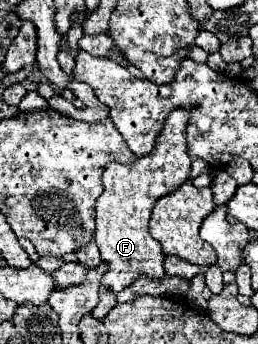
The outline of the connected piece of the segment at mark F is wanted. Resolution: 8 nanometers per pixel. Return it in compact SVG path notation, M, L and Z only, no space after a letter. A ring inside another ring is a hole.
M174 109L174 113L168 115L164 129L160 131L160 137L156 141L154 151L148 157L136 157L134 163L128 165L120 165L120 163L110 163L102 175L102 183L104 183L104 193L98 197L96 201L96 233L94 233L94 241L102 253L102 261L108 265L108 271L102 279L102 287L100 287L100 303L96 305L96 309L92 311L92 315L96 319L104 319L110 309L116 307L116 295L130 287L138 277L146 275L150 279L162 279L164 277L164 253L162 247L156 239L150 237L148 233L148 221L154 209L154 203L172 193L174 189L178 189L190 175L190 157L186 151L186 123L188 123L188 113L184 109Z

